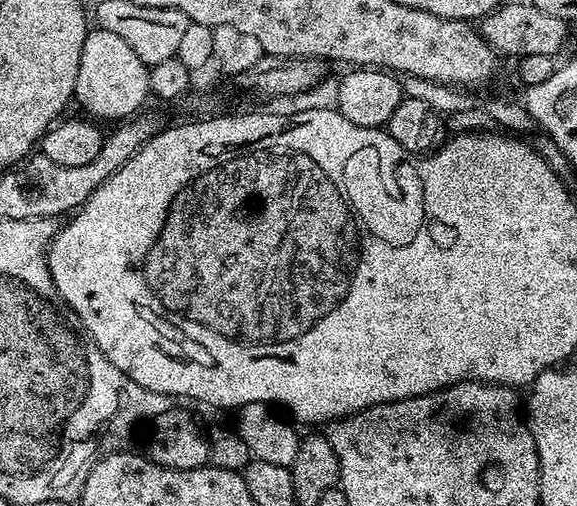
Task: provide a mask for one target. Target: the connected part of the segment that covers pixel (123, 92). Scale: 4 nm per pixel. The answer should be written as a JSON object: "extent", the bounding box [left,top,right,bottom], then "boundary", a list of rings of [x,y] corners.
{"extent":[74,29,151,121],"boundary":[[[98,29],[88,30],[85,37],[85,45],[81,49],[81,65],[77,69],[77,85],[75,86],[74,102],[80,103],[88,116],[99,119],[115,119],[111,121],[123,121],[128,117],[134,116],[140,110],[139,107],[151,95],[151,86],[149,85],[149,68],[146,63],[129,49],[126,41],[121,41],[117,33],[109,33]]]}

